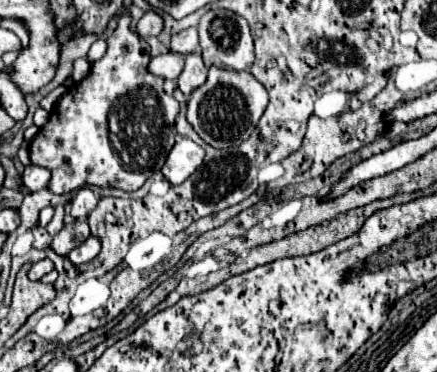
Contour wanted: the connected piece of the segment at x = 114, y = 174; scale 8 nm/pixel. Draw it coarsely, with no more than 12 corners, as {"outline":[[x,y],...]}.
{"outline":[[120,19],[30,143],[52,193],[136,191],[178,101]]}

